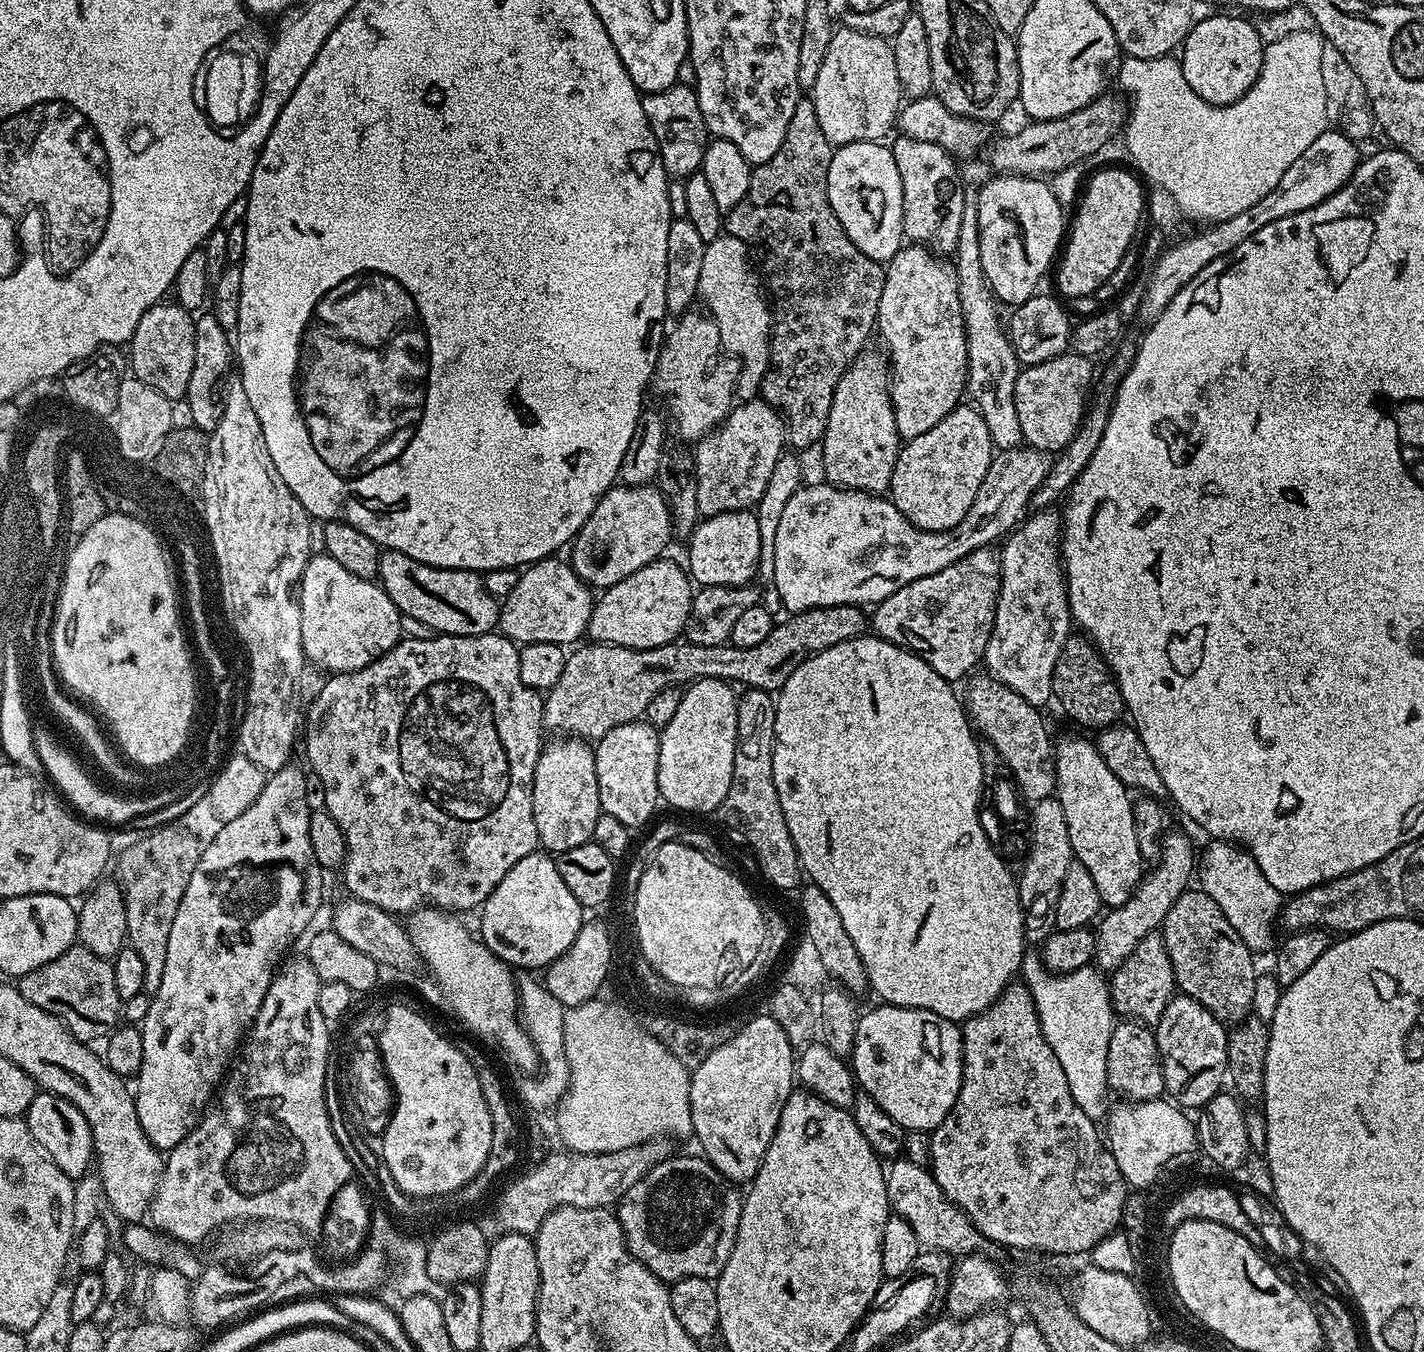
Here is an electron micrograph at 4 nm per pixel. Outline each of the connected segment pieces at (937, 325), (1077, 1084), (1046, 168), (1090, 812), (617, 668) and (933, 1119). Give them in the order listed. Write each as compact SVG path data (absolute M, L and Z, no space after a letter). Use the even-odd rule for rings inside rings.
M919 244L900 247L884 270L875 331L888 347L892 409L901 441L907 442L938 426L958 407L960 395L966 392L967 336L953 265Z
M1028 950L1020 963L1019 975L1032 995L1042 1034L1046 1042L1050 1042L1050 1050L1054 1050L1058 1063L1062 1065L1066 1082L1070 1082L1074 1102L1078 1102L1078 1106L1082 1106L1083 1112L1092 1120L1103 1121L1106 1116L1104 1099L1110 1096L1106 1050L1110 1050L1114 1023L1112 994L1105 973L1092 966L1055 973L1044 963L1039 951Z
M1101 94L1082 110L1074 110L1057 120L1028 122L1025 128L1000 136L991 141L986 157L992 163L992 172L1010 176L1048 178L1051 172L1064 174L1075 164L1088 160L1099 148L1104 148L1112 139L1121 135L1126 123L1126 108L1120 105L1121 97Z
M1068 736L1065 740L1057 739L1054 744L1056 757L1056 790L1054 798L1062 806L1062 814L1066 814L1066 830L1070 830L1070 846L1072 855L1086 870L1090 870L1094 878L1094 886L1098 886L1101 905L1109 909L1122 906L1134 894L1142 879L1142 861L1135 834L1134 800L1131 800L1129 789L1106 766L1102 754L1096 749L1091 739L1083 740L1080 736Z
M855 604L811 608L805 612L793 612L787 618L789 620L781 619L773 626L770 634L766 634L766 639L763 642L758 642L758 646L750 646L749 648L739 648L731 642L715 644L714 646L673 642L657 648L627 648L613 644L585 643L585 648L577 647L568 652L568 661L558 678L558 682L554 682L554 686L548 689L544 696L544 727L552 734L563 734L568 738L598 742L606 734L610 734L610 730L614 730L614 726L622 726L629 724L631 720L641 719L644 716L646 706L650 706L650 702L654 702L654 698L658 698L658 694L662 694L662 690L687 686L706 678L727 680L736 686L760 688L763 692L775 694L780 691L786 678L790 678L790 674L794 674L794 670L802 661L810 659L814 654L818 654L830 646L838 646L838 642L865 635L870 624L865 609Z
M877 1003L877 1008L872 1008L868 1013L861 1015L856 1021L856 1033L854 1034L854 1046L850 1057L850 1067L852 1075L856 1077L857 1085L863 1091L867 1092L870 1098L874 1098L874 1102L886 1114L890 1114L890 1118L894 1118L894 1122L902 1129L909 1132L920 1131L930 1134L943 1122L950 1114L950 1110L954 1106L954 1102L960 1093L962 1086L962 1066L964 1065L964 1051L962 1050L962 1038L960 1037L961 1025L955 1020L947 1020L938 1014L934 1014L925 1008L903 1008L897 1004Z

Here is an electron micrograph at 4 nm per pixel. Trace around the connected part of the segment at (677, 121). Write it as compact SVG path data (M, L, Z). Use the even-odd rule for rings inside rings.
M684 82L672 84L661 92L647 93L642 99L642 110L646 110L646 118L650 122L650 130L658 142L658 150L662 154L662 166L668 171L673 181L685 181L704 166L704 155L708 149L710 133L702 118L702 110L698 106L695 87L684 85Z

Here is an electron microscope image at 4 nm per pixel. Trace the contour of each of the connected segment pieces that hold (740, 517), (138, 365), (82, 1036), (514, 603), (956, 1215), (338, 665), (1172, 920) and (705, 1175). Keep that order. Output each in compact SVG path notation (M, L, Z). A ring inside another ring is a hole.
M755 511L723 512L703 517L686 541L688 547L687 571L697 585L738 586L752 584L760 566L762 538L758 534Z
M161 302L150 306L150 310L142 314L130 341L131 375L146 382L146 386L154 386L154 390L158 390L158 394L162 394L167 400L185 399L188 395L190 374L194 370L195 329L193 313L181 304Z
M78 942L58 954L54 962L46 962L46 966L38 966L38 970L30 970L30 974L19 977L18 987L26 1002L34 1002L38 1010L46 1010L46 1014L57 1016L77 1040L103 1041L121 1023L122 1001L114 982L114 966L111 960L104 960L98 954L90 954L90 950L86 950Z
M560 558L539 560L520 572L518 586L514 586L514 590L510 590L508 597L500 604L498 628L520 646L530 642L572 646L579 636L587 633L593 603L593 589L580 581L571 563L564 561L563 564Z
M896 1158L887 1165L884 1181L889 1209L910 1222L910 1230L914 1230L914 1238L918 1238L921 1249L945 1254L976 1254L983 1249L980 1247L985 1247L984 1236L968 1221L963 1210L942 1194L927 1167L915 1165L905 1158Z
M326 554L313 555L300 575L298 599L302 614L302 646L304 658L309 665L317 664L325 668L325 673L357 672L382 654L386 654L402 639L400 611L390 602L390 598L376 580L363 580L358 574L350 574L334 558Z
M1189 890L1181 894L1178 902L1170 906L1162 925L1162 935L1166 954L1170 954L1170 966L1174 966L1176 987L1183 995L1194 998L1210 1014L1214 1014L1225 1026L1235 1026L1253 1011L1252 1003L1256 1000L1256 960L1257 957L1238 938L1238 930L1230 926L1226 914L1218 910L1218 902L1210 898L1203 890Z
M673 1154L669 1160L663 1160L658 1166L654 1166L642 1178L638 1178L638 1182L634 1182L634 1186L630 1186L630 1190L626 1190L626 1194L615 1205L614 1211L616 1217L620 1219L620 1225L624 1231L626 1238L626 1246L630 1250L630 1254L634 1254L634 1258L638 1258L638 1262L642 1262L642 1266L646 1266L655 1274L655 1276L665 1282L675 1282L682 1278L706 1278L712 1280L722 1274L722 1270L726 1266L726 1262L730 1258L730 1254L734 1250L734 1242L738 1234L738 1222L740 1221L740 1205L742 1203L742 1192L732 1181L724 1179L720 1175L720 1171L707 1160L696 1156L680 1156Z

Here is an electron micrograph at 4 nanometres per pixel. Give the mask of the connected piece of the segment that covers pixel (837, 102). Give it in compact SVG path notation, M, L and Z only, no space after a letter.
M837 27L832 33L830 50L826 50L826 62L818 70L818 79L810 89L810 99L814 114L822 125L822 134L833 144L853 144L854 142L877 142L885 139L888 131L893 131L902 107L902 93L898 82L898 66L894 66L894 50L891 43L880 36L871 36L853 28Z

